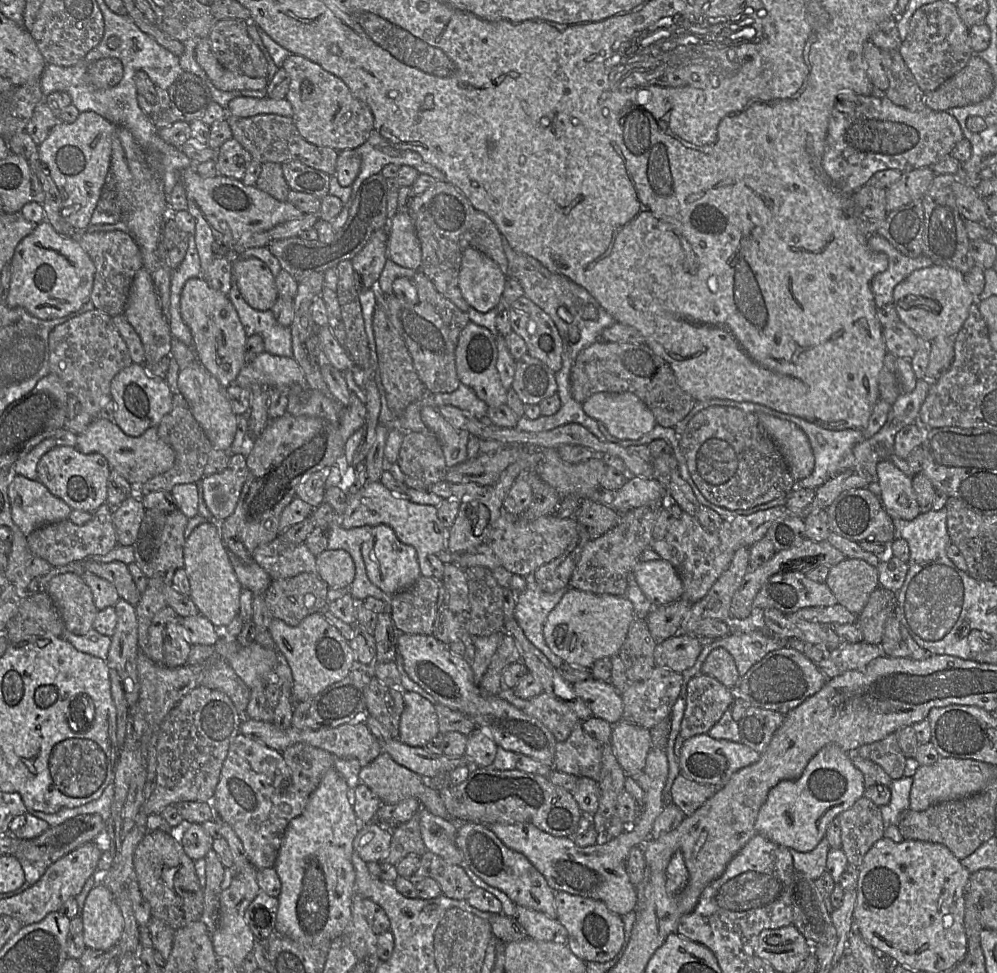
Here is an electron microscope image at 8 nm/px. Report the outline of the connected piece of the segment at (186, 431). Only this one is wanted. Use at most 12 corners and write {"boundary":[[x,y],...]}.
{"boundary":[[180,393],[158,425],[175,463],[137,495],[198,483],[213,446]]}

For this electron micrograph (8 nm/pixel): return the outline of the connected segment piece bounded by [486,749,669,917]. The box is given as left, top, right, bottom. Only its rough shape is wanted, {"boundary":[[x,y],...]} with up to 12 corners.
{"boundary":[[652,749],[638,819],[580,847],[528,823],[486,825],[554,891],[623,916],[636,888],[625,862],[664,810],[665,750]]}

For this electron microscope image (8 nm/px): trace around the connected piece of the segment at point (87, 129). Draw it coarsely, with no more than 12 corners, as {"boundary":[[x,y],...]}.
{"boundary":[[92,111],[38,145],[59,213],[91,225],[117,125]]}

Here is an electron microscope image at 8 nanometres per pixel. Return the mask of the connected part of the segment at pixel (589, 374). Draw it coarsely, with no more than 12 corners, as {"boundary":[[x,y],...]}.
{"boundary":[[600,339],[571,368],[579,403],[630,392],[674,427],[697,401],[646,344]]}

